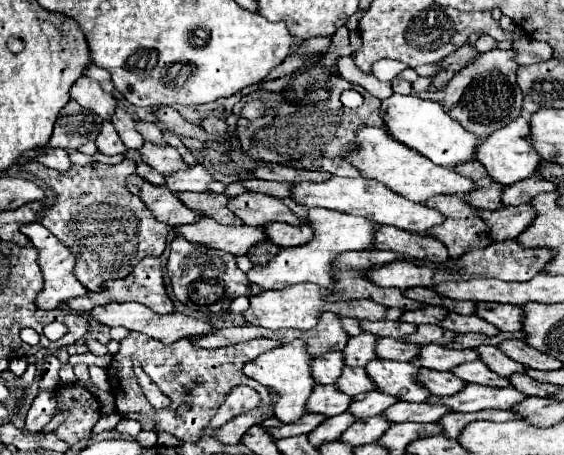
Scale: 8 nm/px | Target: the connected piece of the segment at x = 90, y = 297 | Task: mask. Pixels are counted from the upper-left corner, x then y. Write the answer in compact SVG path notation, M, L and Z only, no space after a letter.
M145 257L135 265L135 273L131 271L131 275L127 275L125 279L117 279L117 281L107 281L105 283L105 291L89 291L85 297L77 297L73 301L65 301L65 307L77 313L87 313L97 305L105 305L111 301L137 301L149 309L153 309L155 313L173 313L173 303L165 293L165 285L163 285L163 271L161 271L161 259L157 257Z

